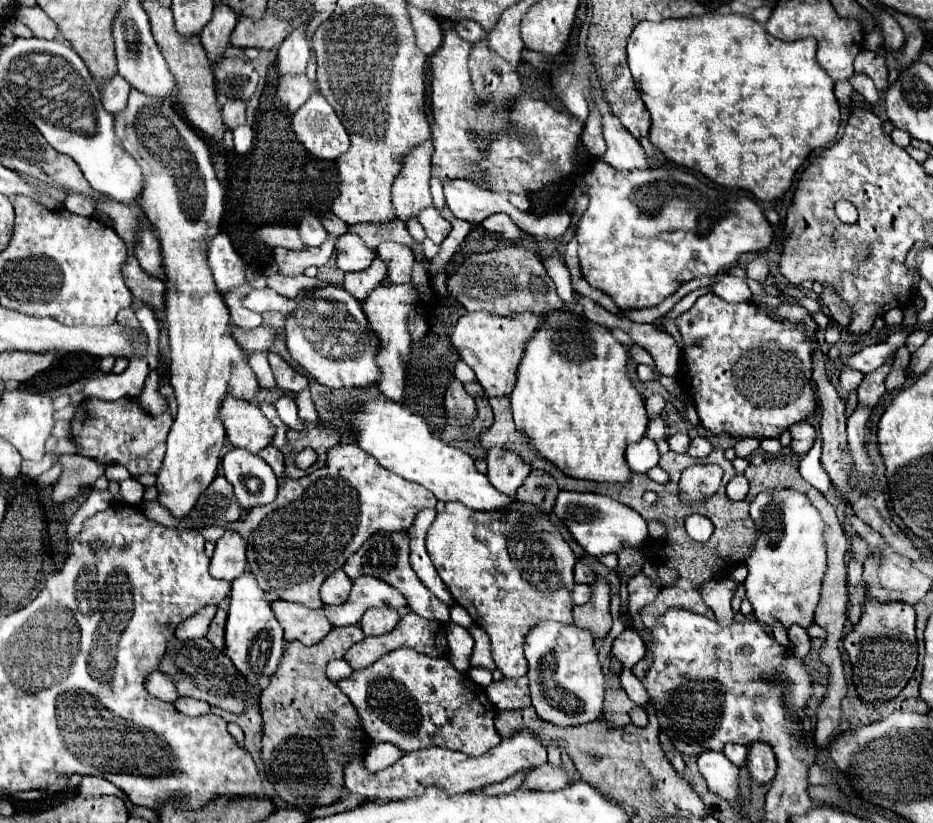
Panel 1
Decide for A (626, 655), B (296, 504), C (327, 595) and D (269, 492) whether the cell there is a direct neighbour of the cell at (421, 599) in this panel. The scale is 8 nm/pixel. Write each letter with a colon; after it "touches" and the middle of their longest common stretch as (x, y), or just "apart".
A: apart
B: touches (370, 537)
C: touches (347, 574)
D: apart

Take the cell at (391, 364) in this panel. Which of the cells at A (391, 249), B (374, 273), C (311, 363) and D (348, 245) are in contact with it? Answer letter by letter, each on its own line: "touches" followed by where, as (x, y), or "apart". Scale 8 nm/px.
A: touches (398, 282)
B: touches (373, 290)
C: touches (379, 342)
D: apart

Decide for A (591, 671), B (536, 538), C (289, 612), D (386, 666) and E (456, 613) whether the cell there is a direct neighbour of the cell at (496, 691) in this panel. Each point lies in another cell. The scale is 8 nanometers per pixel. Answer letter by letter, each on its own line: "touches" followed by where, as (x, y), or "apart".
A: touches (529, 689)
B: touches (516, 677)
C: apart
D: touches (489, 700)
E: apart

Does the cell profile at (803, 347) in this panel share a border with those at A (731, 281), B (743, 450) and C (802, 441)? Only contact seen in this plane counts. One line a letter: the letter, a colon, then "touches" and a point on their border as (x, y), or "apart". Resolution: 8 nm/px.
A: touches (728, 301)
B: touches (750, 436)
C: touches (798, 421)

